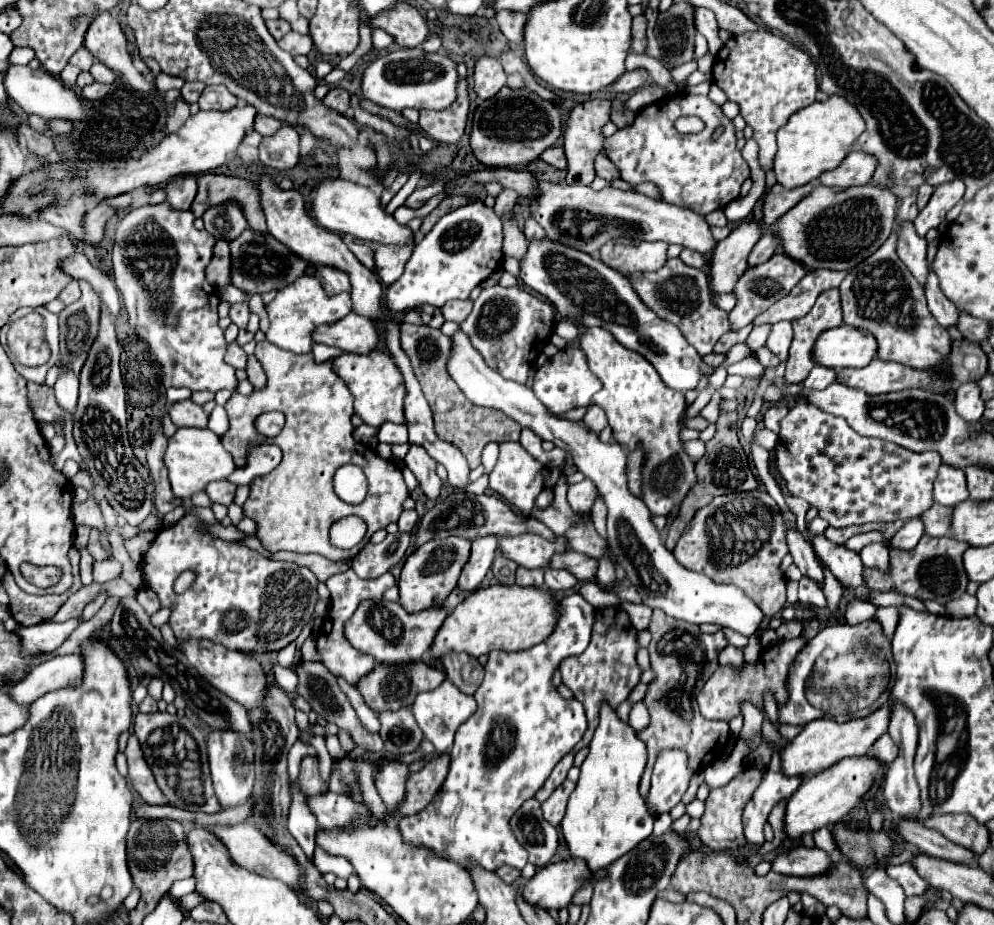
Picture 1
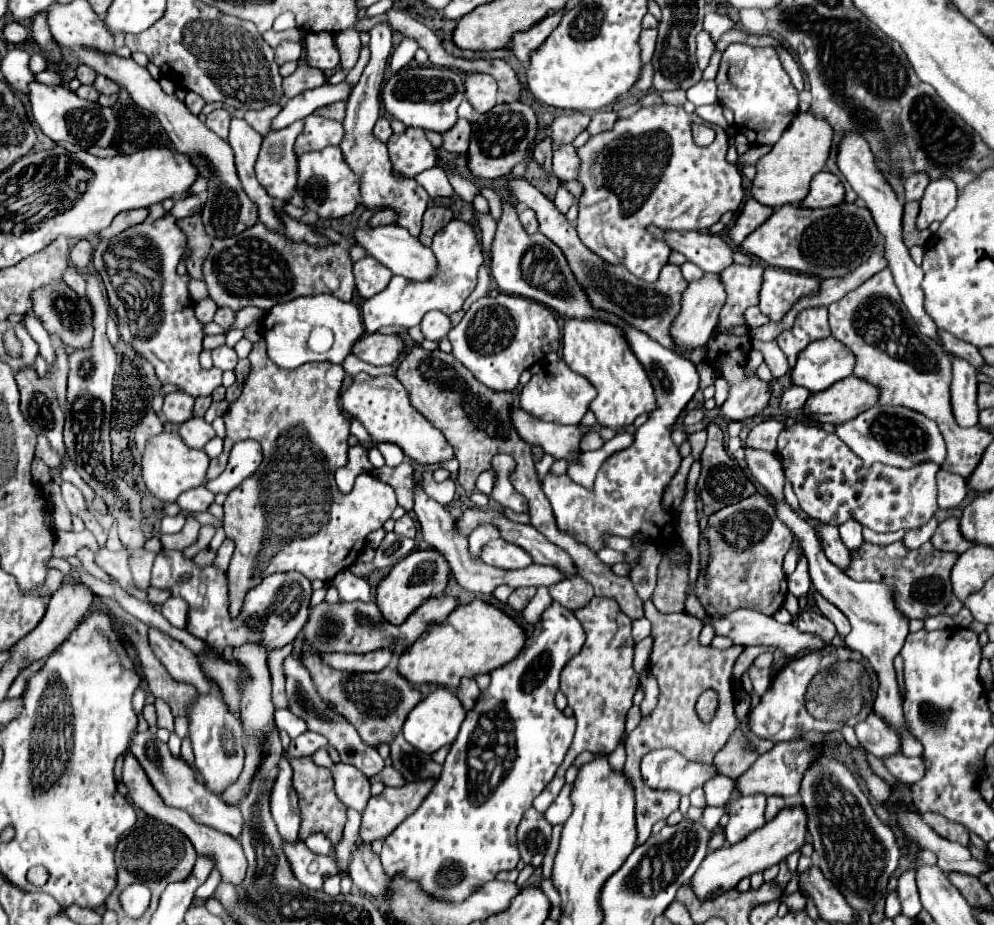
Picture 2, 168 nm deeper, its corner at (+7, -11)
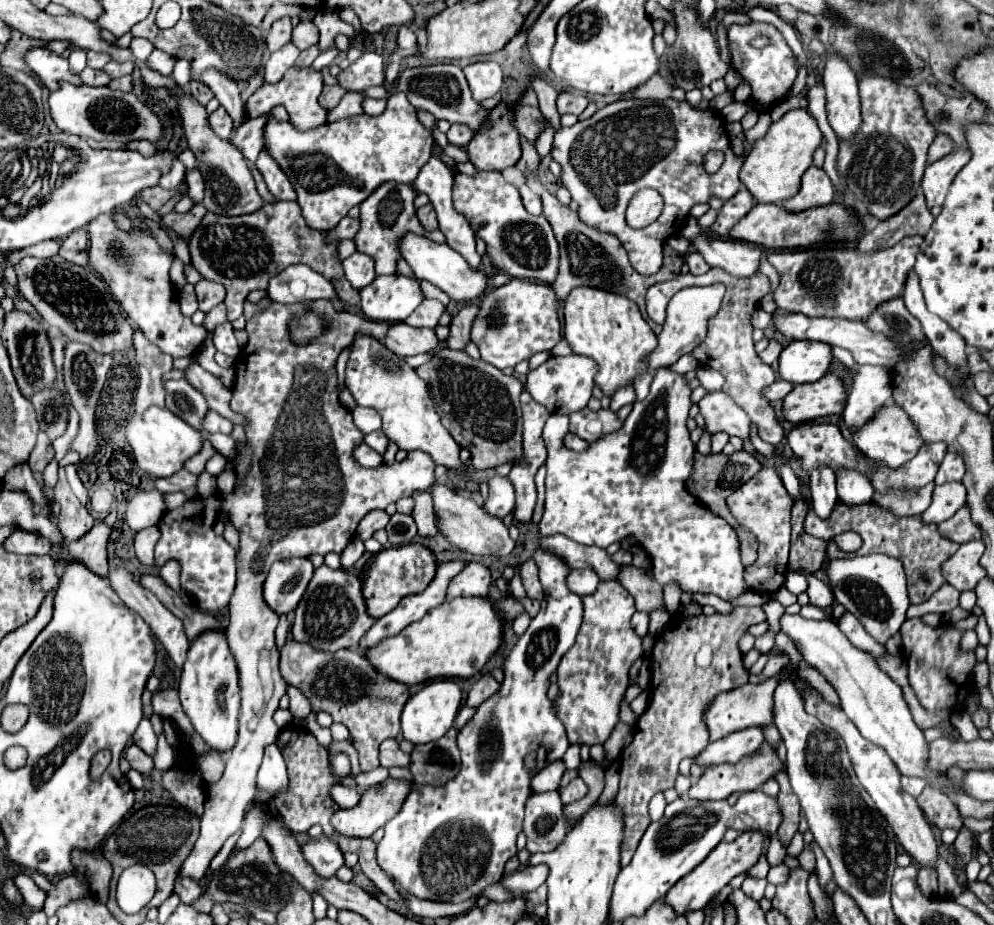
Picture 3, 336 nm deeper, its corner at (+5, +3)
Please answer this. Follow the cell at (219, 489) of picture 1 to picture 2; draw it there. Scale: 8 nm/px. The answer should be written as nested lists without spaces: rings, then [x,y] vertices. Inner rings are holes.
[[[198,486],[198,488],[186,490],[184,494],[180,494],[176,502],[180,504],[182,510],[200,512],[200,510],[208,510],[208,506],[214,502],[214,494],[206,486]]]

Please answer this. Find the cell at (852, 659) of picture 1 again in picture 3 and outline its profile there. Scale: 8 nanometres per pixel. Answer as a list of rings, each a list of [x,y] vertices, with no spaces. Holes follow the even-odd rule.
[[[784,668],[777,675],[770,677],[762,684],[744,684],[740,688],[734,688],[730,692],[722,692],[712,700],[710,708],[706,708],[706,728],[710,732],[710,742],[724,738],[736,730],[744,730],[750,726],[768,726],[772,724],[772,694],[783,675],[796,679],[796,672],[793,668]]]

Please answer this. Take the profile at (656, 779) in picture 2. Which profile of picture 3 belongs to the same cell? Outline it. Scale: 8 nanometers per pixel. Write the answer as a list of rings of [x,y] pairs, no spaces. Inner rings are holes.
[[[754,726],[754,728],[732,732],[730,736],[724,736],[716,742],[710,742],[706,746],[706,750],[694,760],[700,766],[736,762],[742,756],[748,756],[750,752],[756,752],[764,744],[764,732],[762,730],[764,730],[762,726]]]

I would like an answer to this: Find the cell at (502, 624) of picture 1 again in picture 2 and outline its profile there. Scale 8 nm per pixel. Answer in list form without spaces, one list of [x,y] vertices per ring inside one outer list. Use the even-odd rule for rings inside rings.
[[[472,600],[464,606],[452,610],[452,614],[438,626],[432,626],[424,640],[422,636],[400,654],[398,672],[410,684],[442,684],[456,688],[462,676],[474,678],[480,672],[490,672],[512,662],[526,644],[526,630],[500,608],[484,602]]]

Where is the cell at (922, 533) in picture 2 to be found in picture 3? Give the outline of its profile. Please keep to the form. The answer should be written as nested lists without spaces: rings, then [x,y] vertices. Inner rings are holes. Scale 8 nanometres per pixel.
[[[950,482],[934,488],[934,500],[924,510],[922,520],[926,524],[940,524],[954,516],[966,504],[966,488],[962,482]]]

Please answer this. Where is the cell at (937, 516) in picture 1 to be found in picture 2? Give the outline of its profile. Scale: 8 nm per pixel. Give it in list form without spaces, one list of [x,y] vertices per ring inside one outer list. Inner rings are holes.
[[[946,518],[938,524],[936,534],[932,536],[932,546],[936,546],[938,550],[952,550],[952,552],[966,552],[972,542],[964,540],[958,528],[958,518]]]

